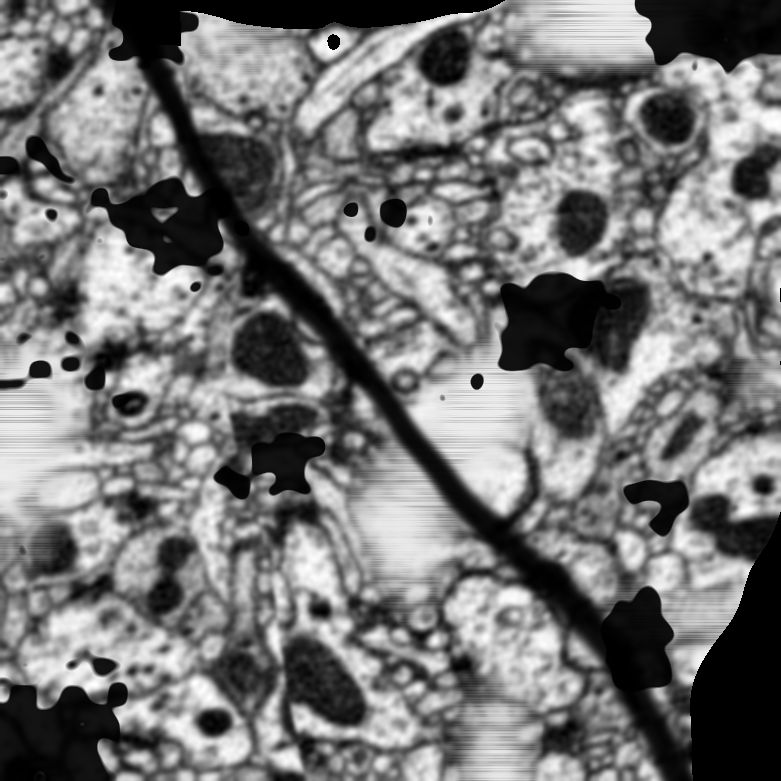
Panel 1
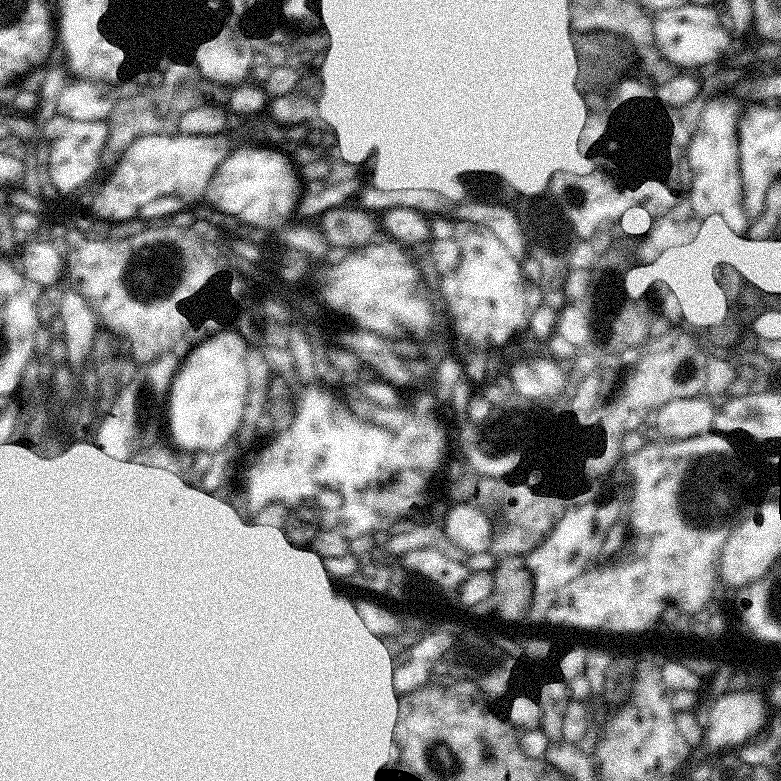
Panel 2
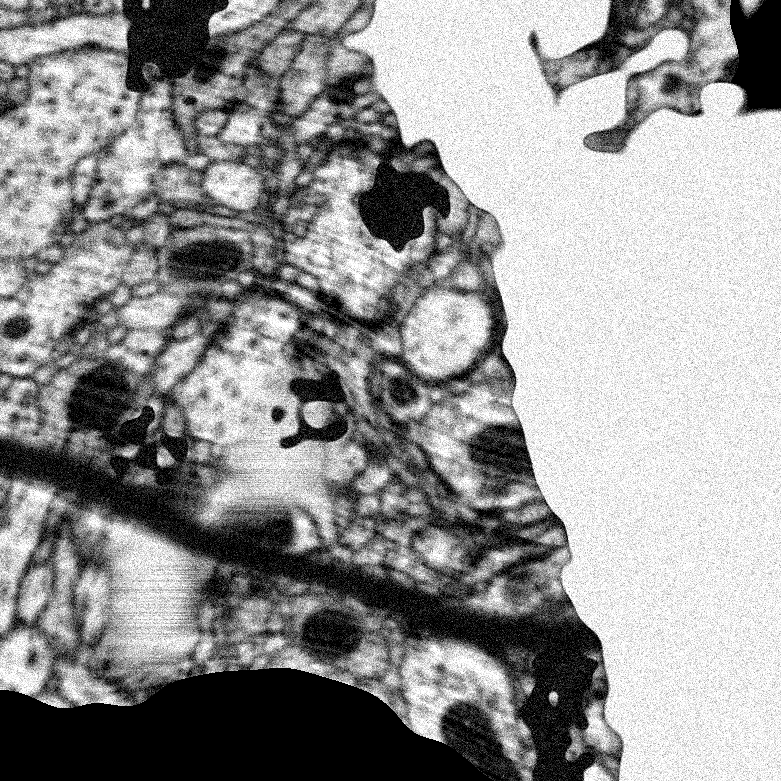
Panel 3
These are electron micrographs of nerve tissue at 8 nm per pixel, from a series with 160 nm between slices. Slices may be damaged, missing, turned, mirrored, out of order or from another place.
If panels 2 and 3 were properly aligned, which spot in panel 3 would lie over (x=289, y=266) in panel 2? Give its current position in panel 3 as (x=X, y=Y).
(x=365, y=440)

